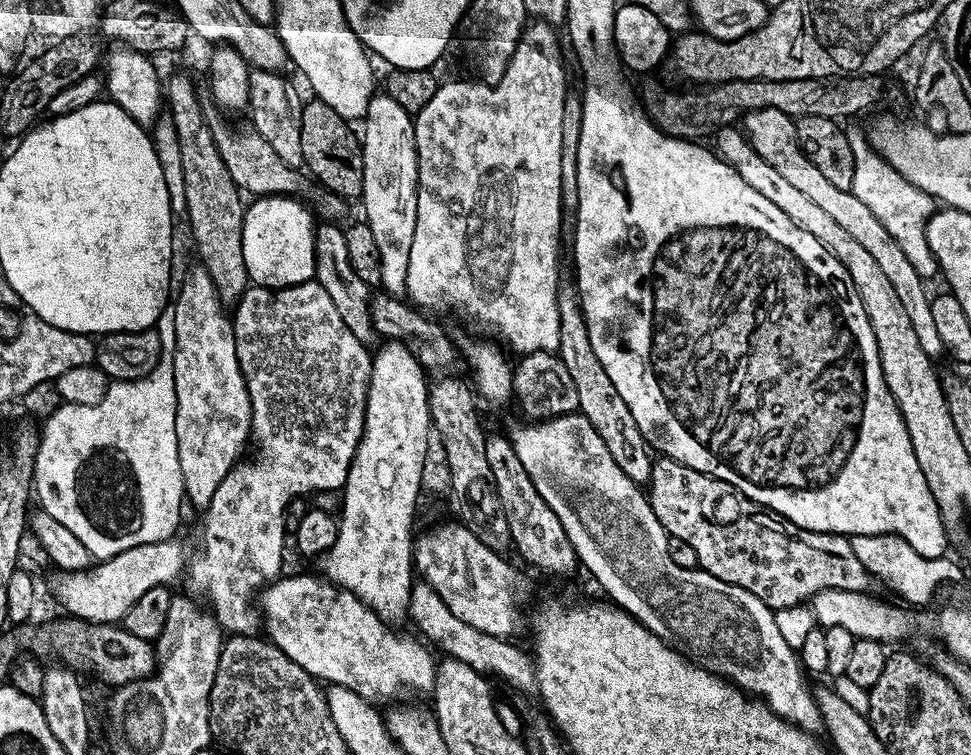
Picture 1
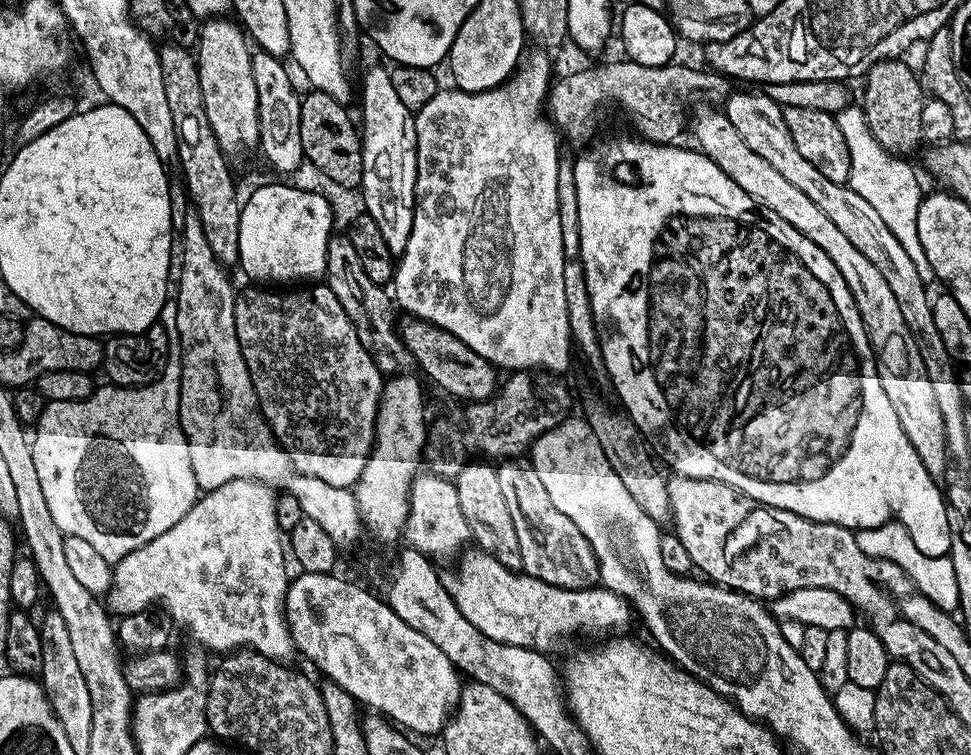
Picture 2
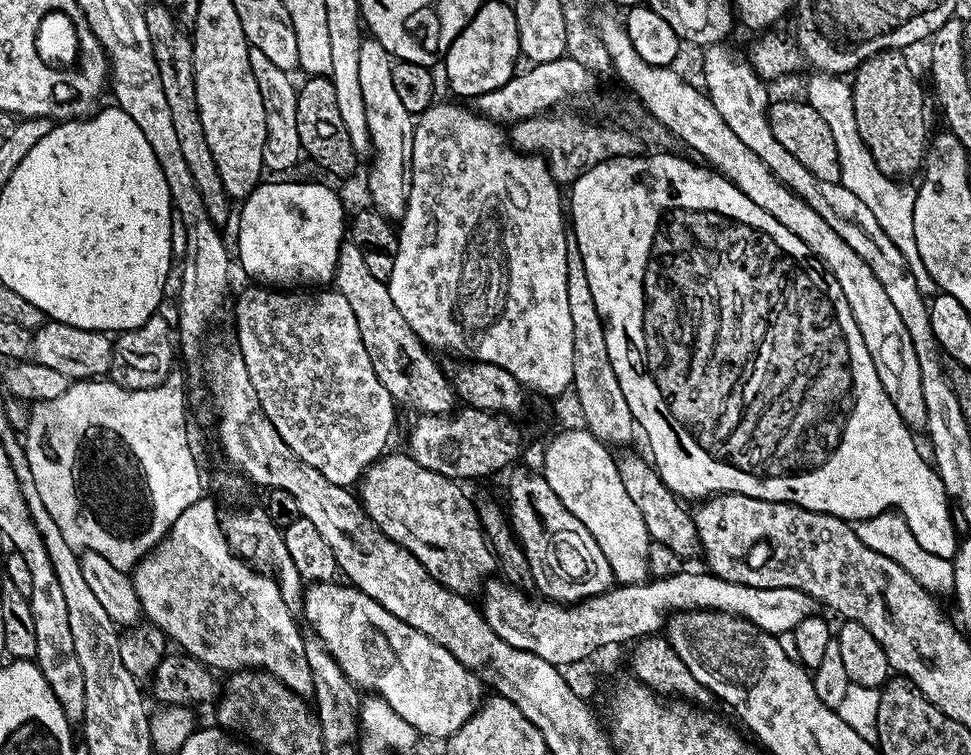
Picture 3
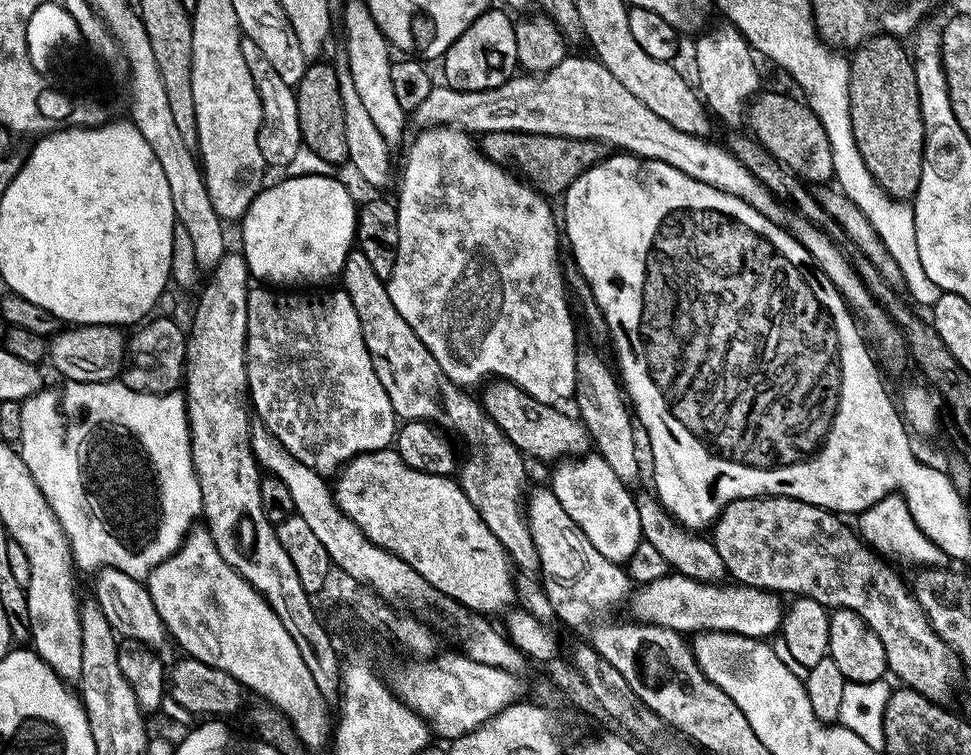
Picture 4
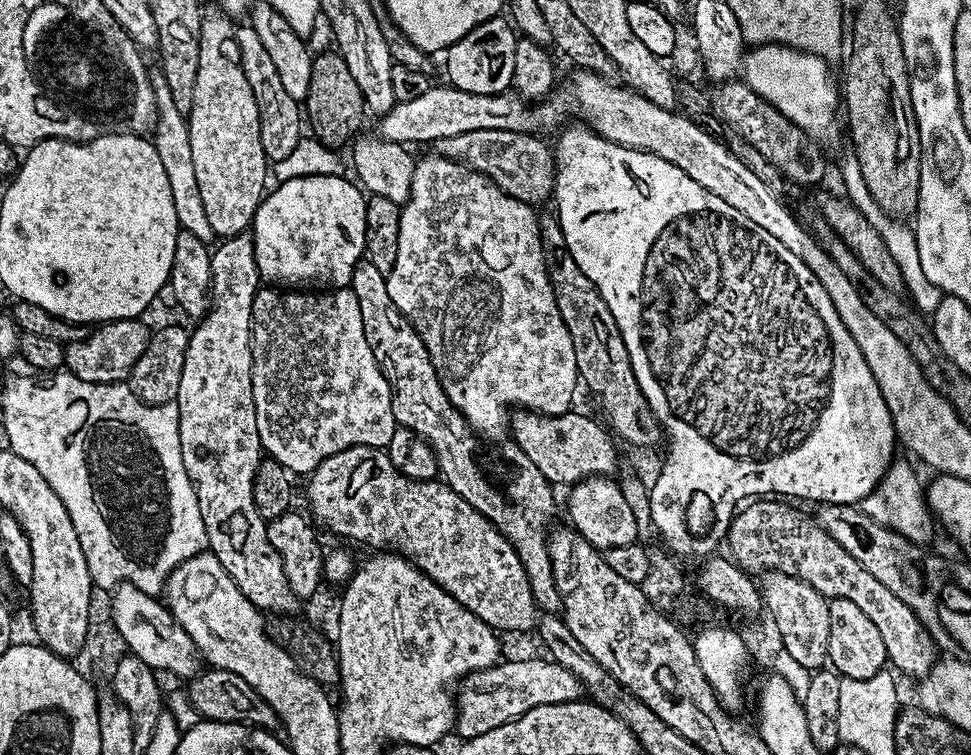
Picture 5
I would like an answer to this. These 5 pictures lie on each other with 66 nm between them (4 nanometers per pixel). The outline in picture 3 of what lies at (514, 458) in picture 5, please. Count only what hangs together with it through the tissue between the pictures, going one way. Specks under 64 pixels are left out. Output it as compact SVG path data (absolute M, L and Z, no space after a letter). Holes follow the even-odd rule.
M351 242L341 244L338 250L334 288L342 294L342 298L346 298L346 302L350 302L350 310L354 310L354 318L358 318L362 346L366 346L366 354L370 354L374 374L378 374L378 382L390 390L392 399L403 407L405 404L413 408L416 414L449 415L458 404L451 379L446 374L444 376L432 357L435 355L416 337L414 330L410 330L410 322L402 318L398 306L394 306L394 298L390 298L387 283L370 274L366 261L362 259L362 250Z

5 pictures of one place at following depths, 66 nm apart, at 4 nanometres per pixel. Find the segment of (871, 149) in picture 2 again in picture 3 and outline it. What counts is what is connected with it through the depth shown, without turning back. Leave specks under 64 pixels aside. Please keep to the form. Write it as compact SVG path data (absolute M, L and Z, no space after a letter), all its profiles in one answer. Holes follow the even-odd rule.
M812 74L812 77L808 80L808 96L806 95L806 100L807 103L814 106L814 110L818 110L818 114L822 114L826 126L830 126L830 131L834 133L834 146L838 146L840 183L846 186L846 190L850 190L850 194L862 198L862 202L866 202L866 206L870 206L874 218L878 218L878 226L882 226L882 230L886 230L886 238L890 238L890 242L894 242L894 246L898 246L898 250L902 250L902 258L906 258L906 262L914 274L914 282L918 282L918 290L922 290L925 298L935 296L938 291L936 283L934 278L930 278L930 270L926 270L926 266L922 263L922 258L918 254L918 242L914 242L916 188L912 186L907 188L904 185L907 183L882 174L882 170L874 162L870 150L866 150L866 142L862 142L862 134L858 134L858 121L854 118L854 98L852 97L851 83L836 74Z

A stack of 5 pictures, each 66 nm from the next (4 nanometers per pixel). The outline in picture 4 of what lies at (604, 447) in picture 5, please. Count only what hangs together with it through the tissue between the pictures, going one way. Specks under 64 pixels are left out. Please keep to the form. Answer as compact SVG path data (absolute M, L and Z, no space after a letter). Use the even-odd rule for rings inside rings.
M493 379L484 390L482 407L486 415L508 435L510 442L514 442L514 446L525 457L560 462L565 458L579 458L589 451L587 427L575 415L567 416L566 413L559 412L559 407L538 402L538 398L526 394L509 380Z

